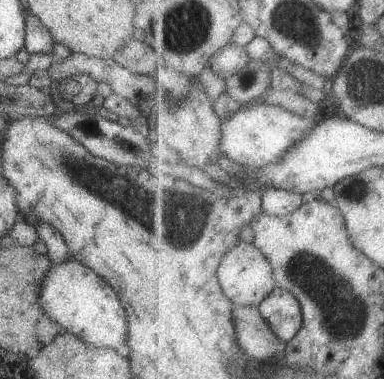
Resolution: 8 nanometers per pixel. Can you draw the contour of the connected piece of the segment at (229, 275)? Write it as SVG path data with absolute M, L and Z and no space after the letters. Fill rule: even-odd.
M241 241L223 261L219 269L219 278L226 295L237 306L261 306L265 299L270 298L273 291L278 289L278 281L275 278L274 265L265 256L263 251L259 250L254 243L245 243Z

